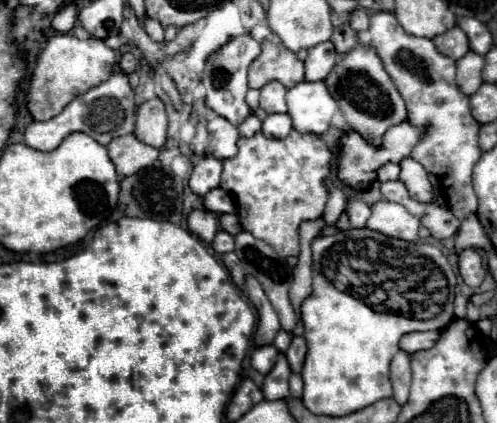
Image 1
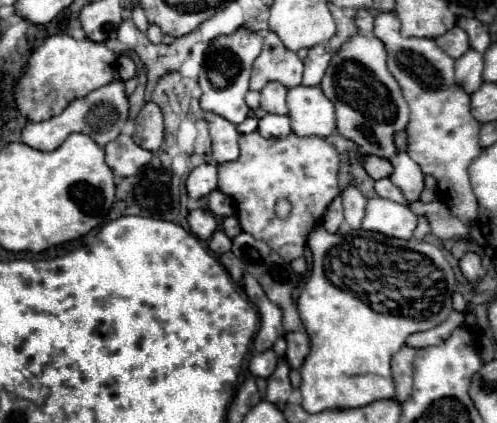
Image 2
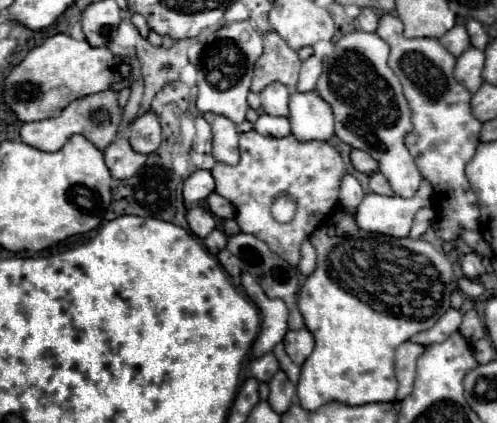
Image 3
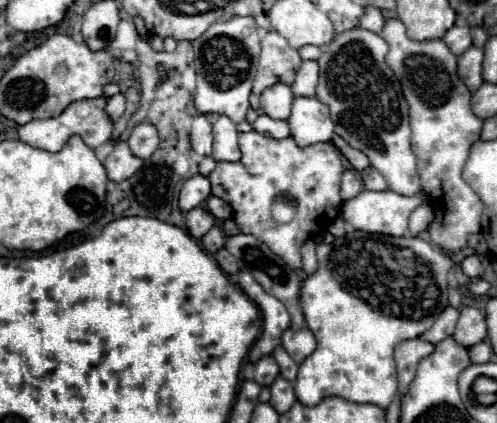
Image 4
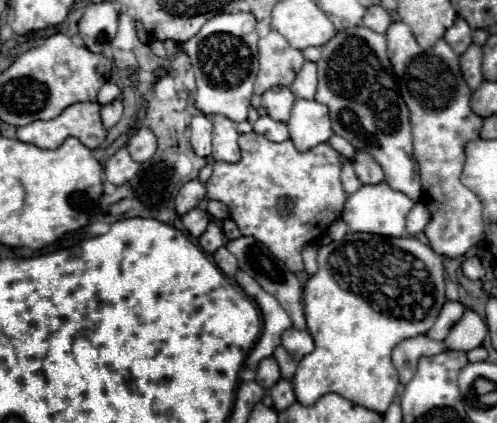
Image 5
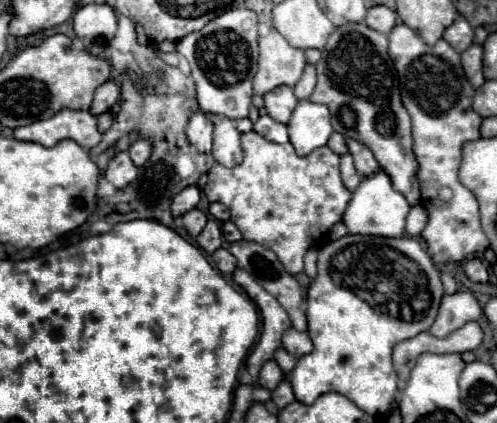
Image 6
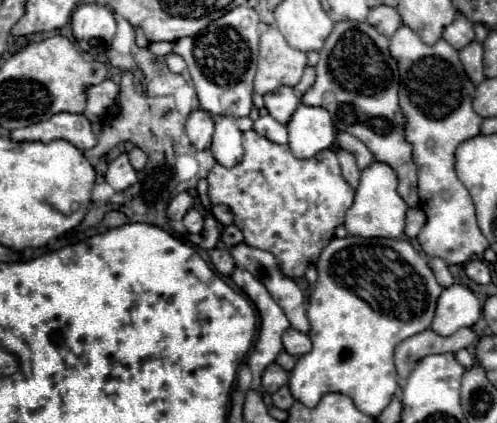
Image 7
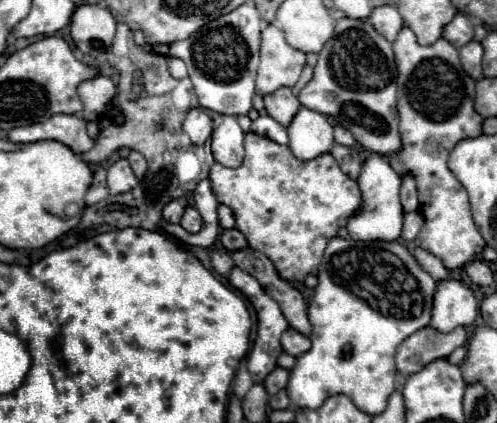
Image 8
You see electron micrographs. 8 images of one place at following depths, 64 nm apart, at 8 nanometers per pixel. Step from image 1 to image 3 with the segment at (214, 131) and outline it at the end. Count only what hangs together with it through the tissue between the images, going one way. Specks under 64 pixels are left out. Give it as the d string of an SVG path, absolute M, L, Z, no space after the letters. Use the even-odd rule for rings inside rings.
M216 116L212 122L212 134L212 156L224 164L236 164L240 160L236 124L224 116Z

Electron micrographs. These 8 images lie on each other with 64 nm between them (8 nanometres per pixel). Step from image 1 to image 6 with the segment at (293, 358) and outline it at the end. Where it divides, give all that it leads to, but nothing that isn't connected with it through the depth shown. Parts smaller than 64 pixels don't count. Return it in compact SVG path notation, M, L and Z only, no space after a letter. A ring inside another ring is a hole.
M288 328L288 332L284 332L282 336L282 346L296 358L312 352L312 340L306 332L300 332L300 330L294 330L294 328Z

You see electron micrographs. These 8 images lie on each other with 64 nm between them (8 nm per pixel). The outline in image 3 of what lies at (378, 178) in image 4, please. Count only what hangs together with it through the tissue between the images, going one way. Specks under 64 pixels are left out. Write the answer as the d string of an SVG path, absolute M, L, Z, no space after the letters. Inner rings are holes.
M380 172L370 176L370 188L372 188L372 192L382 194L382 196L394 196L388 180L384 180L384 174L380 174Z

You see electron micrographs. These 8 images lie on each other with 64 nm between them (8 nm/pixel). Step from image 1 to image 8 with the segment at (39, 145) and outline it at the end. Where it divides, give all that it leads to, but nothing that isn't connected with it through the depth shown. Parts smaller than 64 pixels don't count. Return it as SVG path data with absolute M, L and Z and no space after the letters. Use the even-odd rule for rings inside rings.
M56 114L46 122L30 124L24 128L12 128L8 132L12 142L38 142L38 140L58 140L70 146L76 154L82 154L94 146L94 140L86 132L86 120L68 114Z

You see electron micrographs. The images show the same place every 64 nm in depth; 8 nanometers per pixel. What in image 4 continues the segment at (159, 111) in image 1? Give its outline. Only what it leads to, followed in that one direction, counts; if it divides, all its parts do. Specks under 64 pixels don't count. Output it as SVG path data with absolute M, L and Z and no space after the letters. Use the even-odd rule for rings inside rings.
M140 122L134 126L130 138L128 138L128 146L132 150L134 156L146 160L154 154L154 150L158 148L160 138L158 138L158 130L154 124L150 122Z

